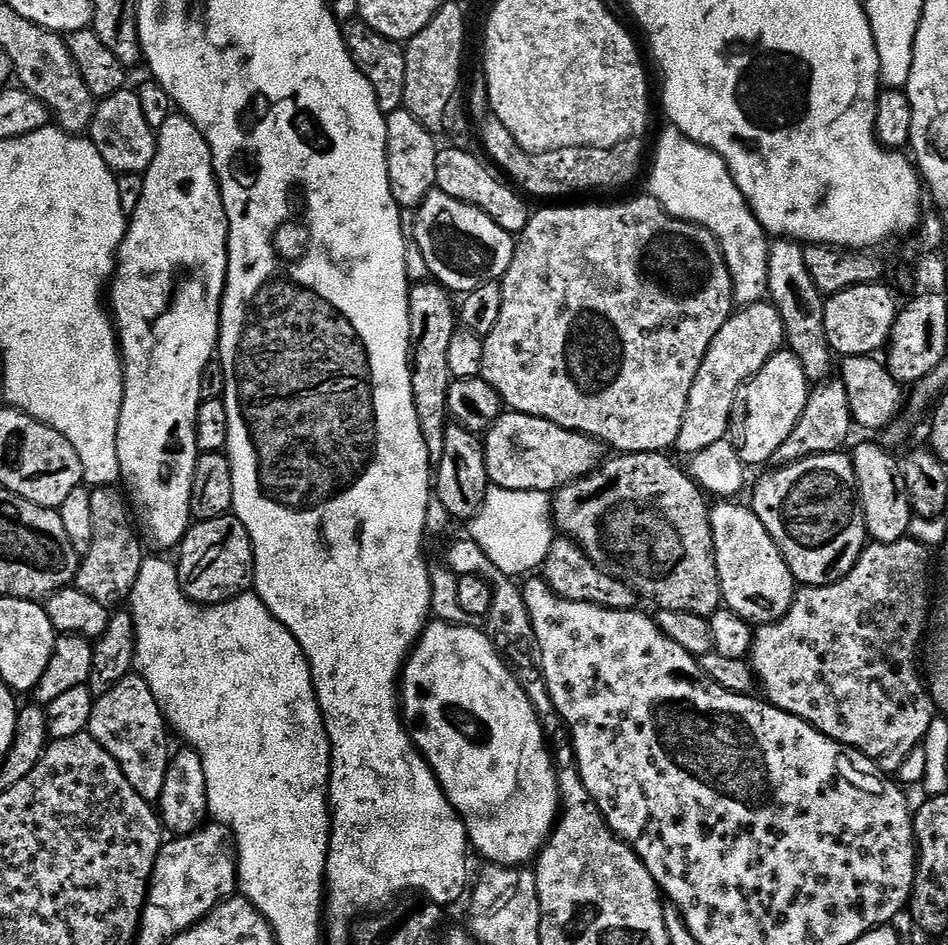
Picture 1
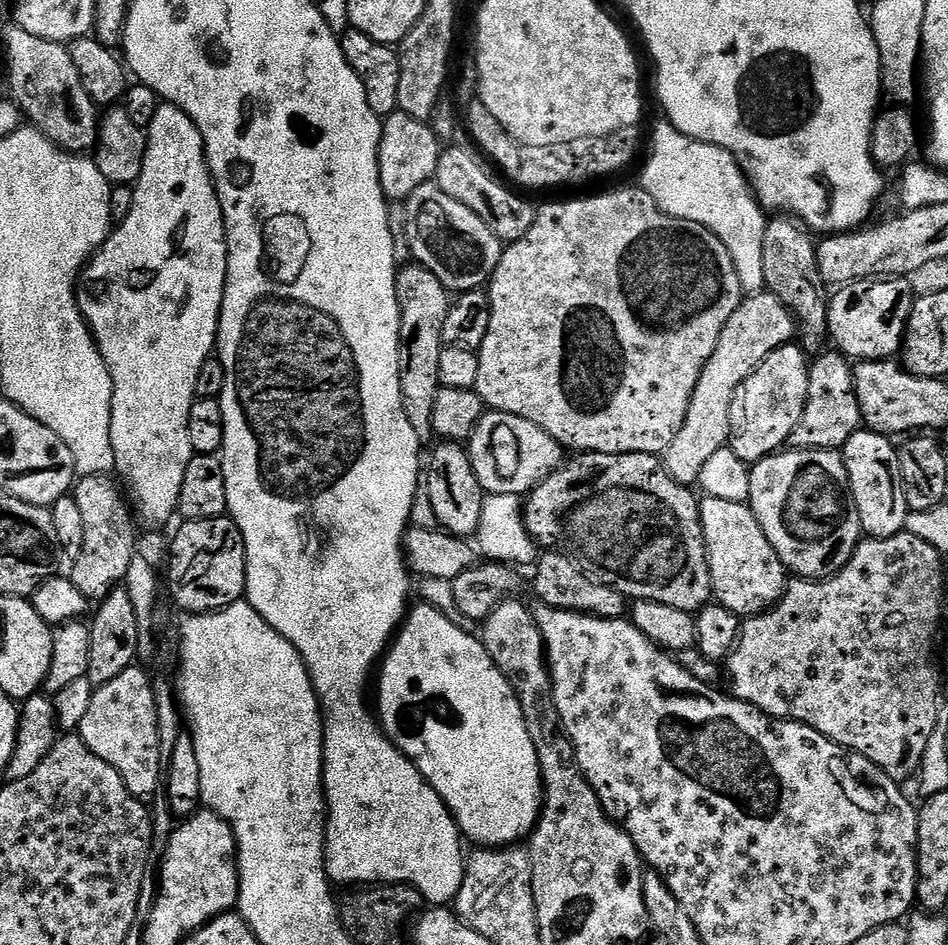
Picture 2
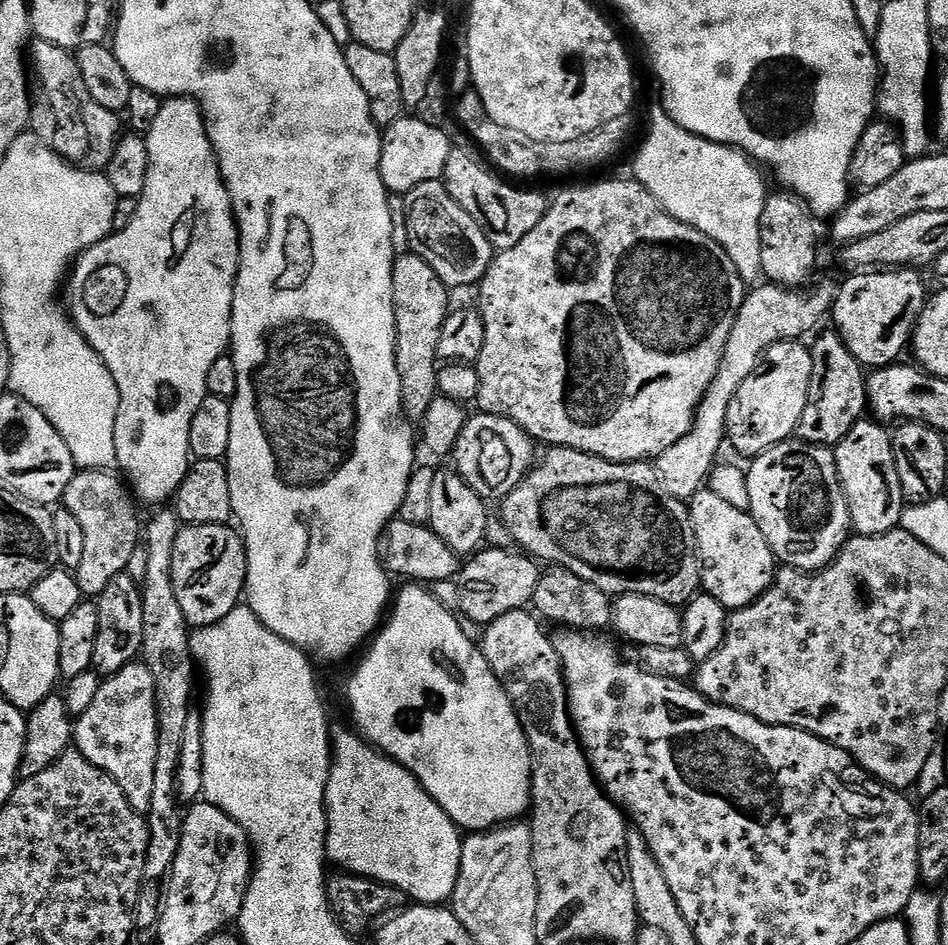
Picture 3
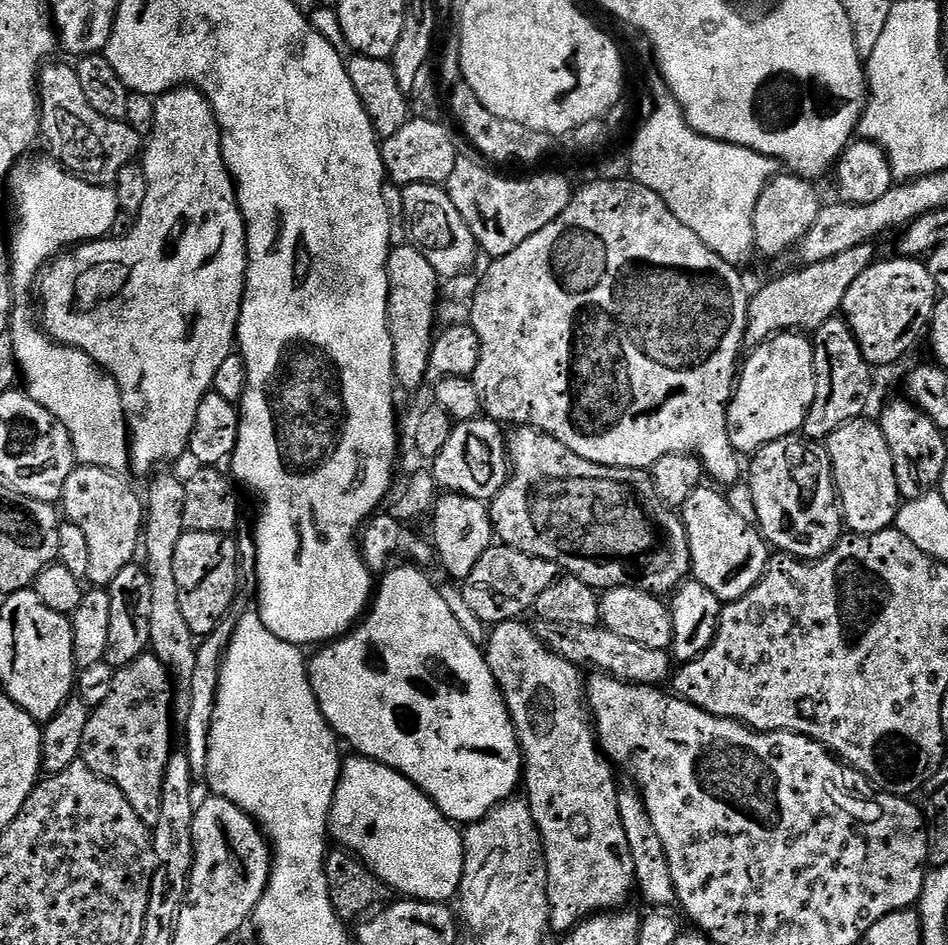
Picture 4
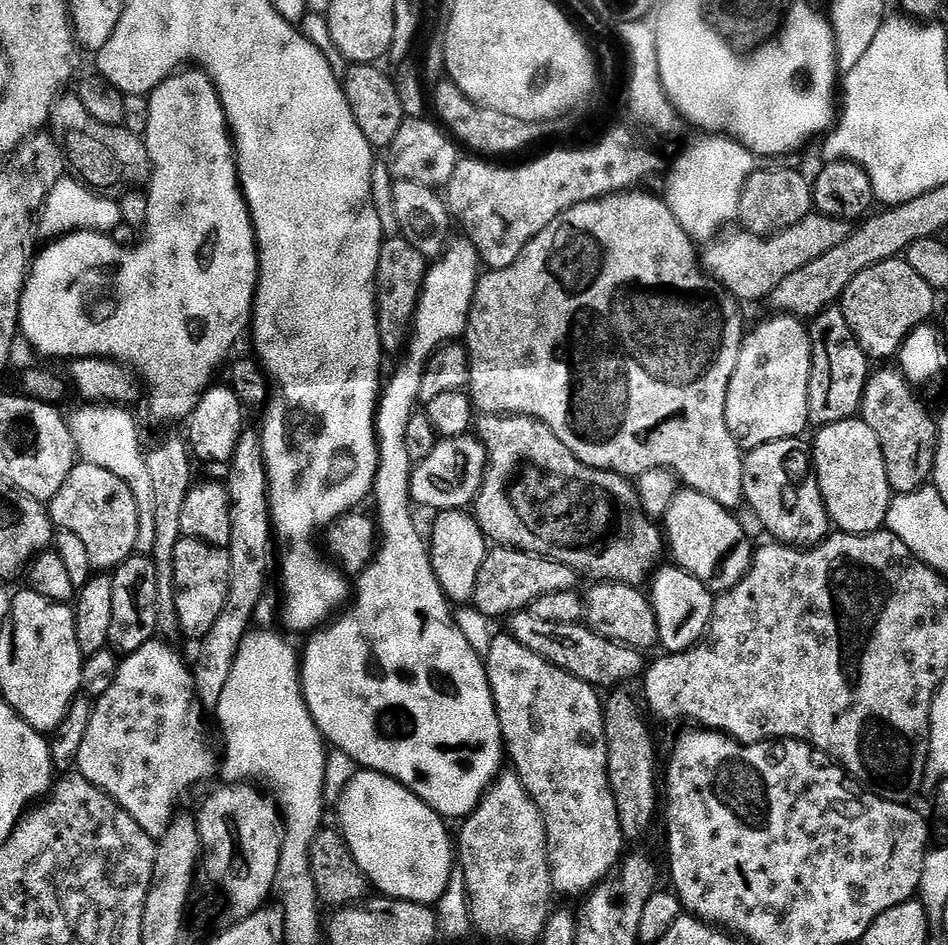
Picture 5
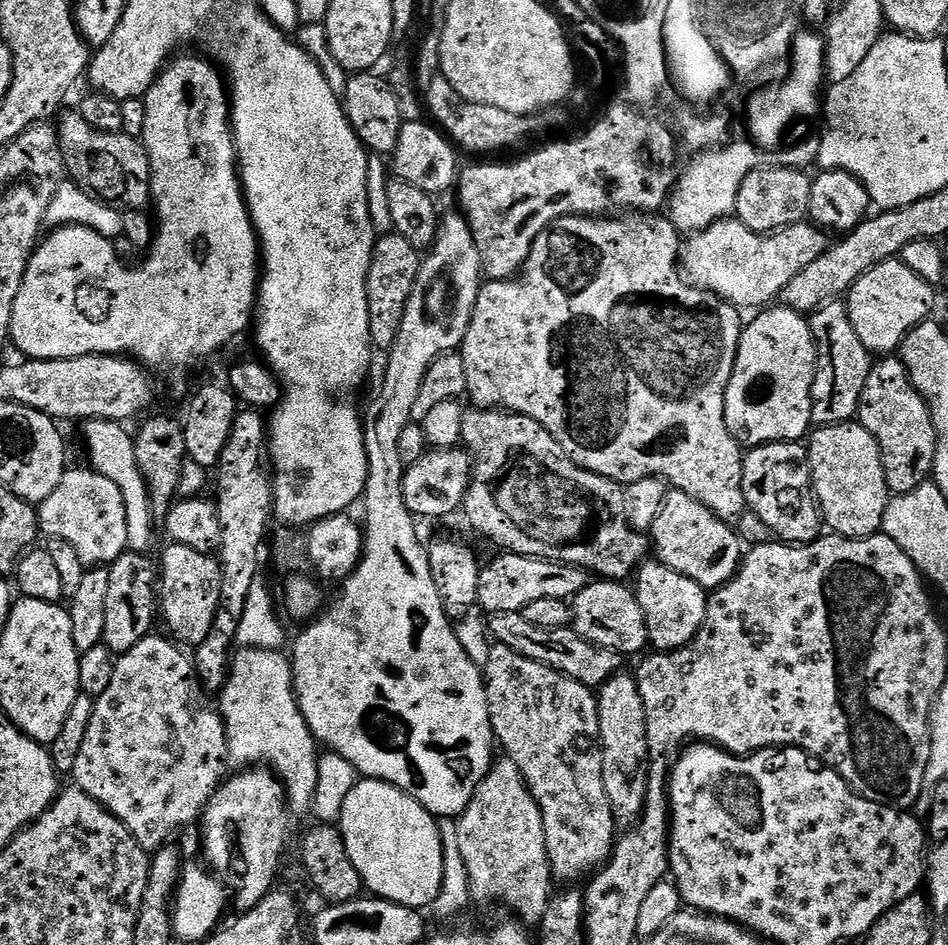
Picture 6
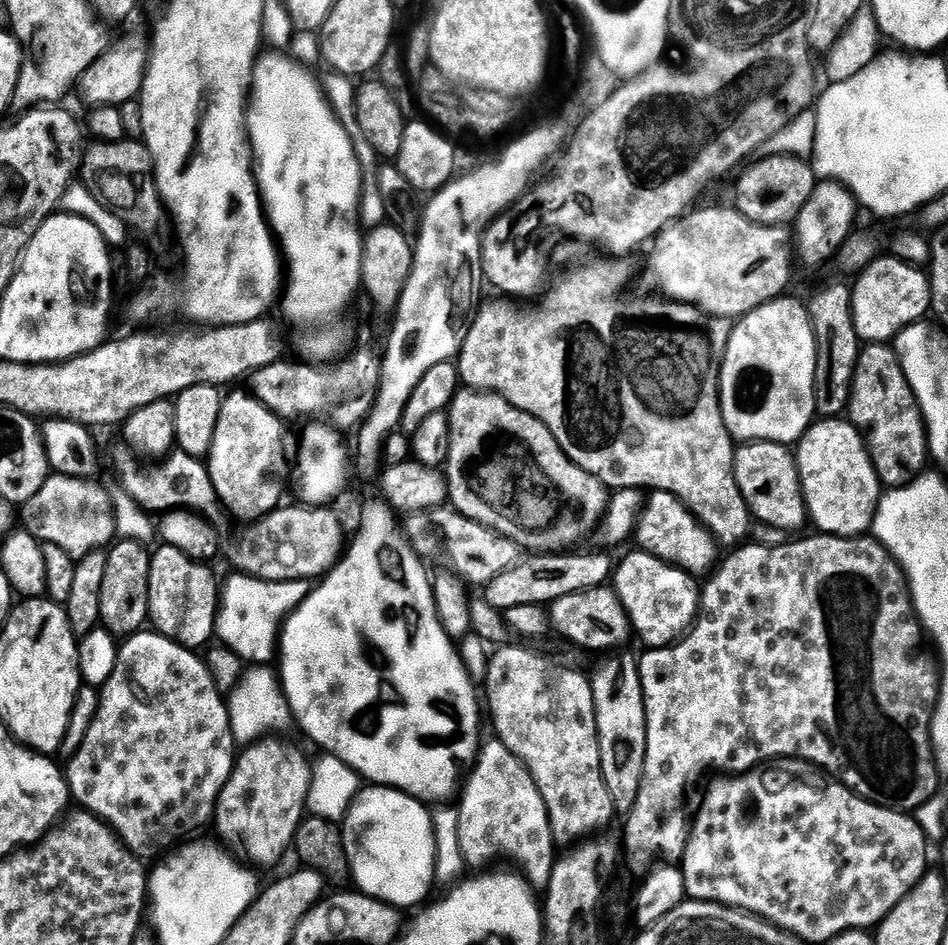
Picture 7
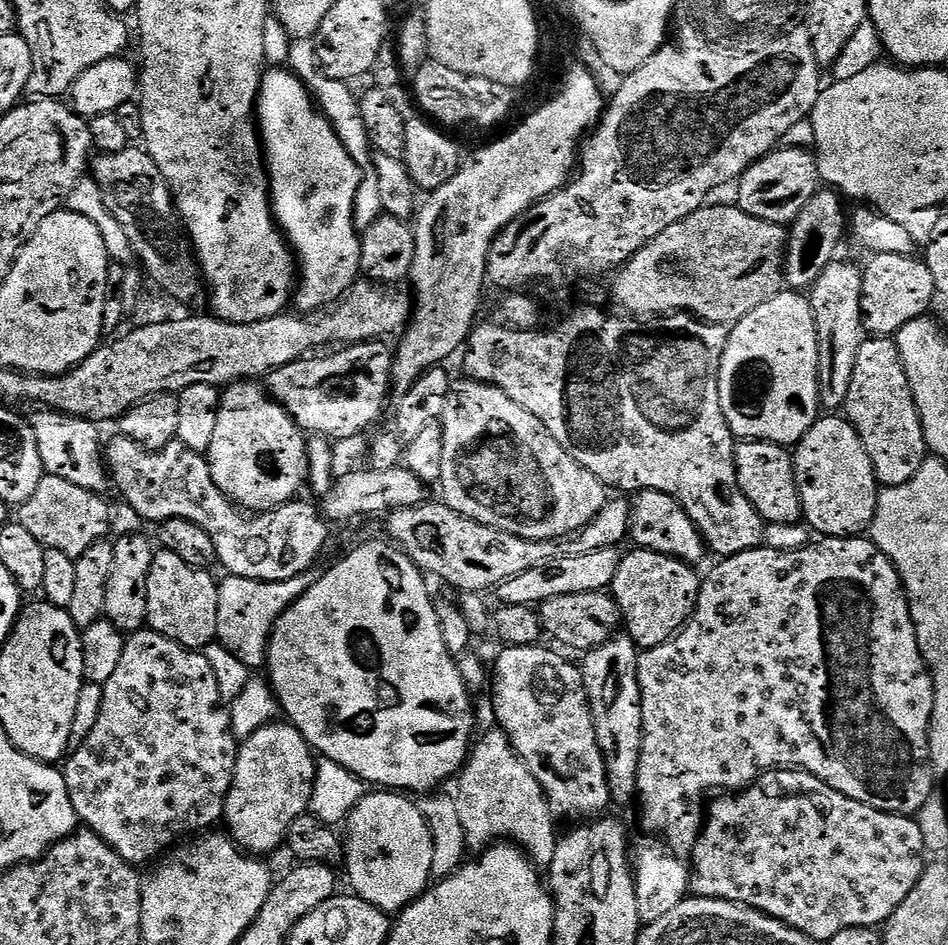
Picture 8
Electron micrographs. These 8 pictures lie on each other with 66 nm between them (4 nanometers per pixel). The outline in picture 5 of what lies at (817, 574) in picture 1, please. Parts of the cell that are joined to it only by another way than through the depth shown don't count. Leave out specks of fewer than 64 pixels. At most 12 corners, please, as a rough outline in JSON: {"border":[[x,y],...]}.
{"border":[[804,438],[744,457],[747,507],[801,550],[830,532]]}

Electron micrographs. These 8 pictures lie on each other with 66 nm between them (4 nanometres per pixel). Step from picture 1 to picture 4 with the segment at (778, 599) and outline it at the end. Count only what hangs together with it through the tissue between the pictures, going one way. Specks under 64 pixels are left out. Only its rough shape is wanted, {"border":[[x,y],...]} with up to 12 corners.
{"border":[[701,486],[682,519],[691,579],[727,602],[754,590],[770,545]]}

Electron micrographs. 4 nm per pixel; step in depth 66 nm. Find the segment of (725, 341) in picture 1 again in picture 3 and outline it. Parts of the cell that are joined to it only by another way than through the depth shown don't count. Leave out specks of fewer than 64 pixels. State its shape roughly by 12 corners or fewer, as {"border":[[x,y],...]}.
{"border":[[834,288],[745,295],[692,428],[655,457],[670,496],[707,485],[738,386],[770,346],[803,341]]}

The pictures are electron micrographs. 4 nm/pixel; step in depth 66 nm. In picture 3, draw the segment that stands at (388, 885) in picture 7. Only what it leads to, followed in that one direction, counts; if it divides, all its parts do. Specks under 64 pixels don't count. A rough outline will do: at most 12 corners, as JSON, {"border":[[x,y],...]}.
{"border":[[332,736],[327,859],[440,906],[461,829],[410,770]]}

